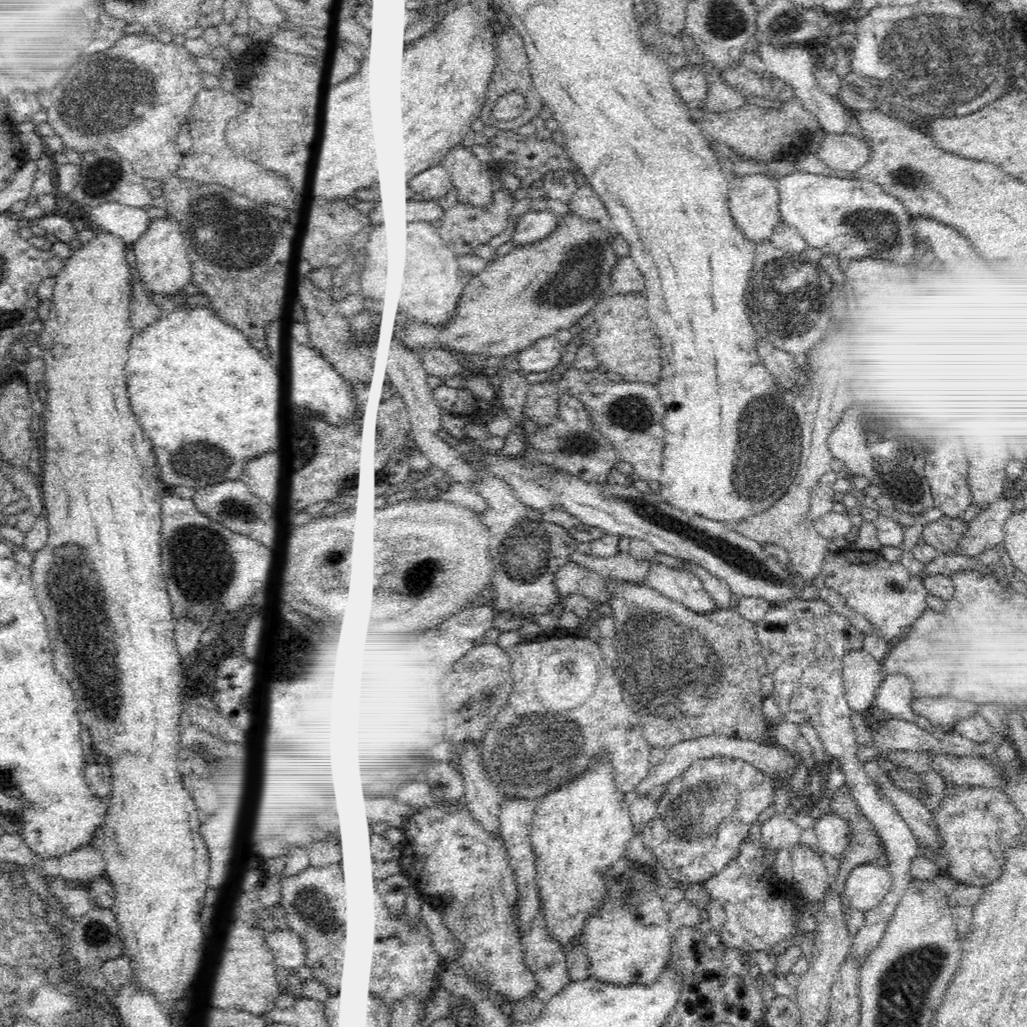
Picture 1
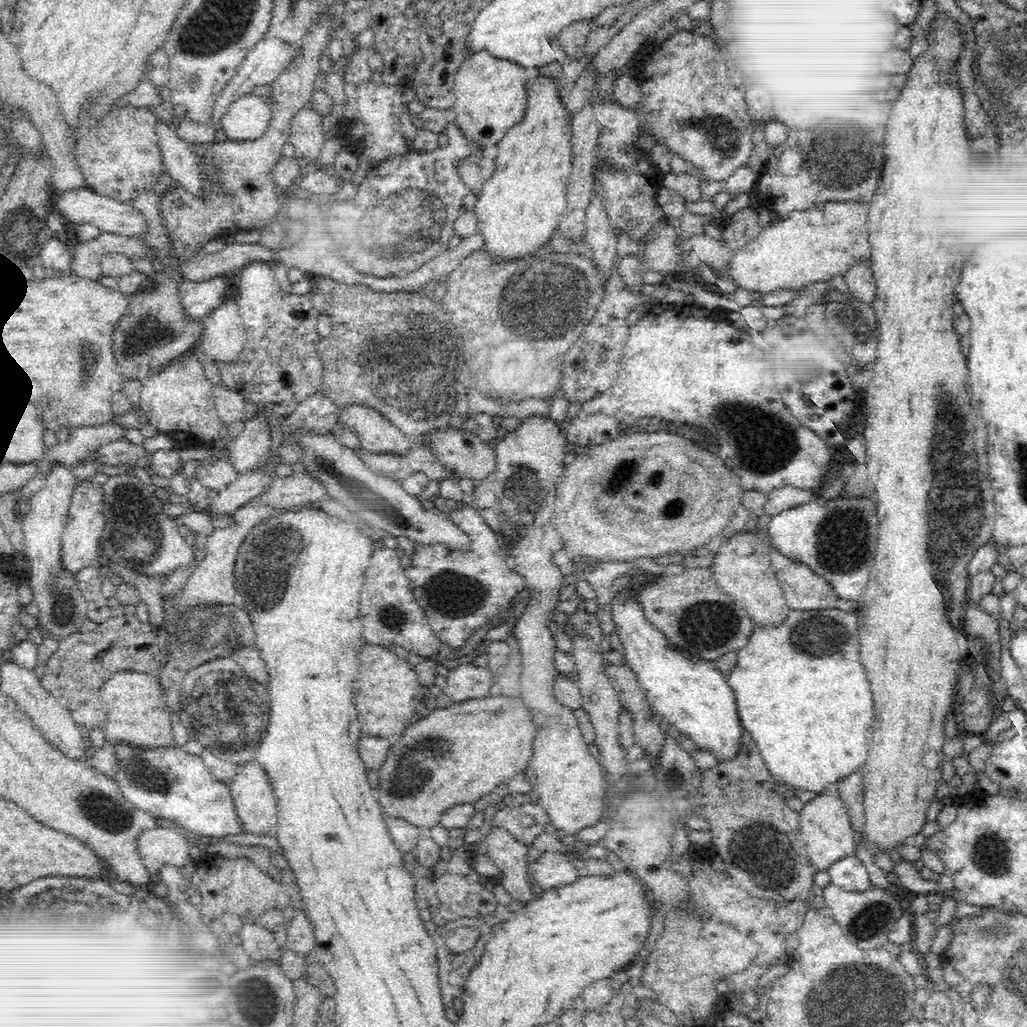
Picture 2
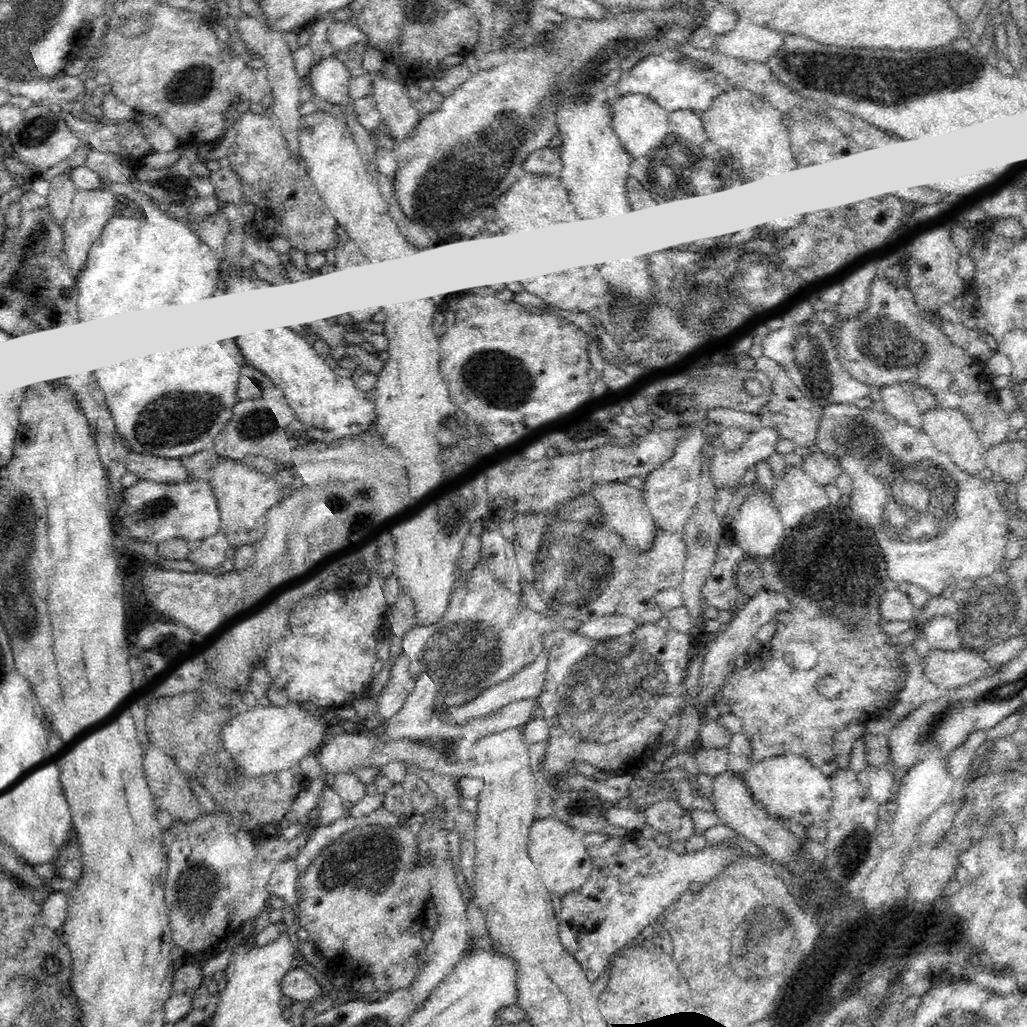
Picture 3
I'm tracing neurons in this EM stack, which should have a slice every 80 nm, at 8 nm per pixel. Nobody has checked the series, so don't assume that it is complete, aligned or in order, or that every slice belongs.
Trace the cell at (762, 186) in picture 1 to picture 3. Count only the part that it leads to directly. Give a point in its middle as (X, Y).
(641, 123)

